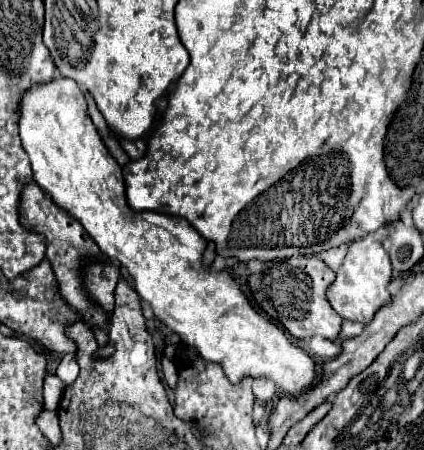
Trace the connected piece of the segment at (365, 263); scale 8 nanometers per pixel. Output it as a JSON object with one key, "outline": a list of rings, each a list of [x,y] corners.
{"outline":[[[373,235],[361,237],[357,241],[349,243],[347,255],[341,263],[341,267],[337,269],[335,281],[329,285],[325,297],[329,301],[329,305],[343,317],[343,319],[351,319],[351,321],[359,321],[363,325],[367,325],[375,311],[379,307],[383,307],[385,303],[389,303],[391,293],[387,291],[387,285],[391,281],[391,261],[387,251],[383,249],[381,241],[377,241]]]}

